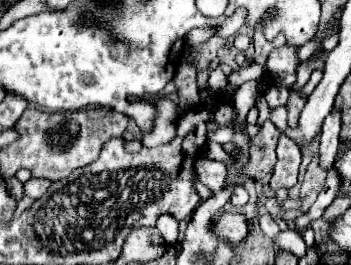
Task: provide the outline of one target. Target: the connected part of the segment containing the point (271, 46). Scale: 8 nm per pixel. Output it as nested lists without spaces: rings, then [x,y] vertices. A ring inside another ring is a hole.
[[[260,28],[256,30],[256,34],[254,34],[254,48],[256,48],[254,62],[264,68],[264,74],[268,74],[266,60],[268,60],[268,56],[270,56],[270,52],[276,50],[276,48],[280,48],[280,46],[284,46],[284,36],[278,36],[274,42],[266,42],[264,36],[262,36],[262,32],[260,32]]]

